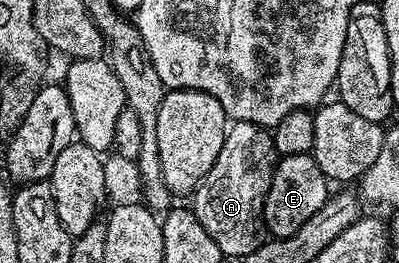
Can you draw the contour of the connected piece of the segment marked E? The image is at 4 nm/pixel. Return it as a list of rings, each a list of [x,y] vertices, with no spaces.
[[[311,154],[286,155],[277,162],[270,189],[264,202],[264,230],[273,239],[290,237],[297,233],[302,225],[314,213],[322,209],[330,198],[330,181],[318,169],[318,161]]]

